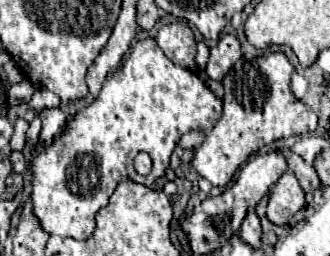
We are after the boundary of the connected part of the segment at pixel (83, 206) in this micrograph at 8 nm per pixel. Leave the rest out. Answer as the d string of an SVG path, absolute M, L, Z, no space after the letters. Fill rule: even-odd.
M154 38L138 40L128 60L102 84L100 96L68 120L68 126L62 136L58 136L52 144L40 142L36 152L32 152L30 144L26 144L24 154L32 162L34 214L38 216L42 228L48 234L58 234L62 238L70 236L76 240L86 240L94 232L96 212L108 204L108 198L112 196L120 180L130 178L138 184L150 186L156 178L166 174L170 154L180 142L180 136L190 130L210 132L212 126L220 120L220 114L222 100L214 96L214 92L206 86L206 82L198 76L196 70L172 64L172 60L168 60L158 48ZM142 150L148 152L154 162L154 168L148 176L140 176L134 170L134 158Z

